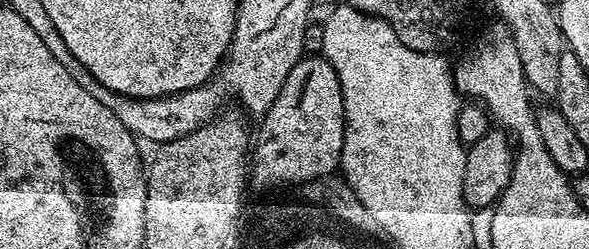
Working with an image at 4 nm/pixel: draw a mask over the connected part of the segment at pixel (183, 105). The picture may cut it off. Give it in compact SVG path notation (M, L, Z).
M75 65L71 69L73 79L77 79L80 87L85 87L97 103L102 103L125 123L127 130L133 134L140 142L155 141L156 146L166 145L167 142L184 137L199 129L204 123L212 120L216 116L215 108L219 105L219 93L212 87L200 87L198 89L187 89L183 93L172 93L170 97L141 97L132 99L126 97L124 93L113 91L109 87L102 85L83 65Z

